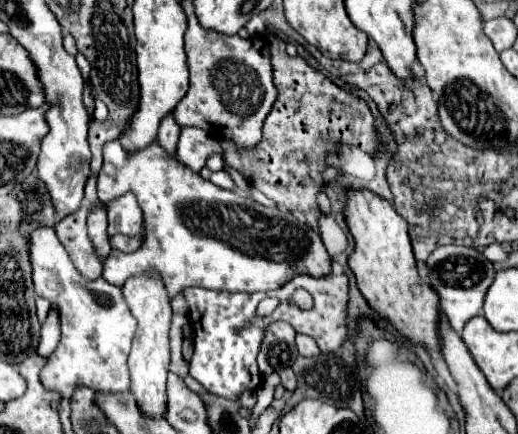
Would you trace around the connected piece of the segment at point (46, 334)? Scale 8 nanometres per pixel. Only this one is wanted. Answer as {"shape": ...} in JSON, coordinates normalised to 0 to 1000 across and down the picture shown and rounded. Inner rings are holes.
{"shape":[[[98,712],[91,740],[79,749],[79,790],[75,790],[71,813],[83,818],[83,823],[98,818],[106,809],[106,795],[114,790],[114,776],[118,776],[118,767],[114,767],[114,726],[110,726],[110,717]]]}

